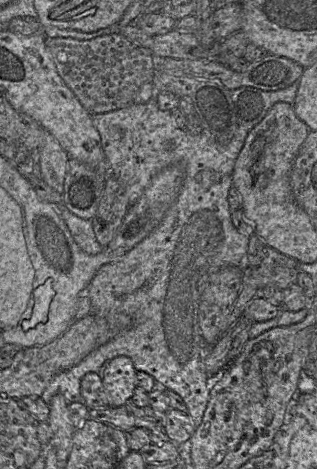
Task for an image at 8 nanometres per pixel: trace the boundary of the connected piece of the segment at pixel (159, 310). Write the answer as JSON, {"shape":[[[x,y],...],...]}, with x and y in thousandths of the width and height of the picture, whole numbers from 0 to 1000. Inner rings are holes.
{"shape":[[[940,175],[871,194],[779,183],[729,192],[744,279],[716,307],[685,305],[650,277],[637,275],[628,286],[606,288],[587,275],[565,273],[543,252],[539,237],[505,235],[489,209],[451,222],[413,220],[341,241],[287,245],[293,264],[315,286],[322,318],[347,352],[350,371],[385,392],[407,441],[442,422],[476,382],[521,356],[574,350],[584,360],[584,380],[558,424],[524,450],[502,480],[394,542],[319,567],[274,612],[287,667],[300,672],[391,667],[416,676],[420,693],[297,744],[246,776],[170,802],[129,842],[148,864],[174,840],[196,840],[215,861],[259,857],[252,814],[262,802],[278,793],[300,793],[319,802],[334,772],[366,759],[391,757],[416,768],[432,791],[476,800],[495,823],[568,842],[609,891],[615,917],[631,906],[659,853],[666,819],[681,806],[653,797],[644,776],[650,751],[669,738],[647,731],[631,708],[625,687],[631,633],[669,584],[713,567],[767,569],[776,565],[785,503],[754,495],[735,480],[719,431],[719,412],[735,397],[738,352],[785,279],[836,249],[868,220],[924,222],[937,192]]]}

